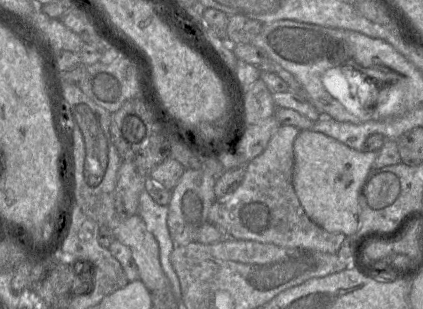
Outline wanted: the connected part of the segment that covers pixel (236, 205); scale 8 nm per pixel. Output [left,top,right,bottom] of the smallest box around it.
[208,126,346,254]

